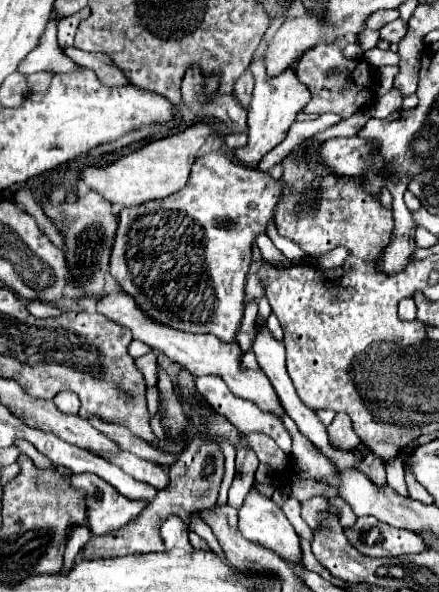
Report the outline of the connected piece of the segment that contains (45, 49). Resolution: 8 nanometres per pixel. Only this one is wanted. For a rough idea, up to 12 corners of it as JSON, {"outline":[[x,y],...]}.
{"outline":[[50,18],[38,48],[18,66],[22,74],[80,68],[58,46]]}

